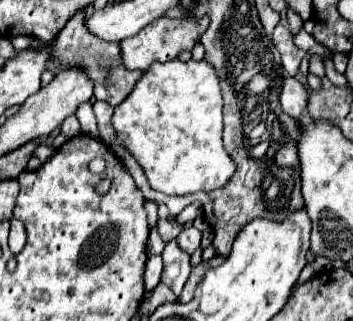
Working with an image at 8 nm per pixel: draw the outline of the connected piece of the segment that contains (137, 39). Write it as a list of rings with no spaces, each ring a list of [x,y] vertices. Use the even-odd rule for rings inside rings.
[[[158,18],[158,22],[150,22],[146,30],[140,30],[136,36],[130,36],[120,42],[122,64],[126,66],[126,70],[144,72],[154,62],[166,62],[170,58],[176,58],[182,50],[192,50],[206,28],[208,28],[208,18],[202,18],[198,22],[194,18],[178,18],[178,20]]]

